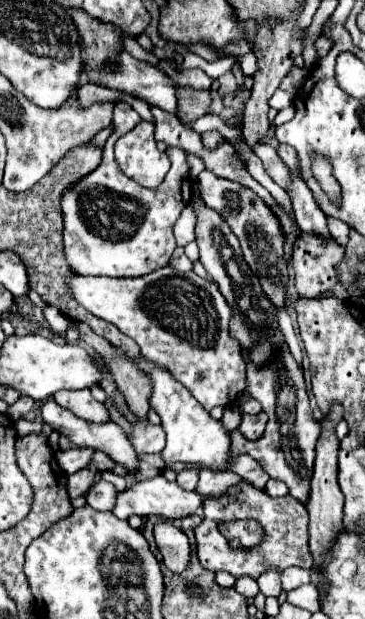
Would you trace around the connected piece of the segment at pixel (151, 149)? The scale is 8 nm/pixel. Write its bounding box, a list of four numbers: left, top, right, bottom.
[114,119,170,189]

